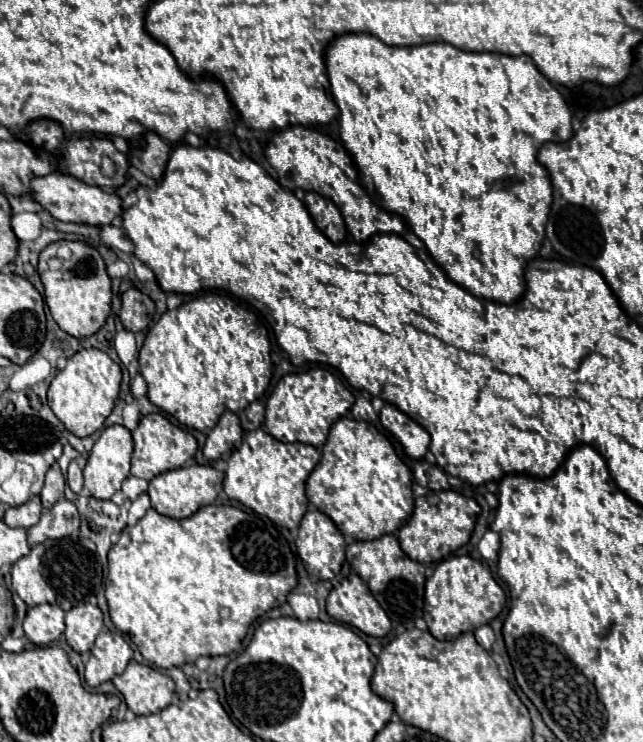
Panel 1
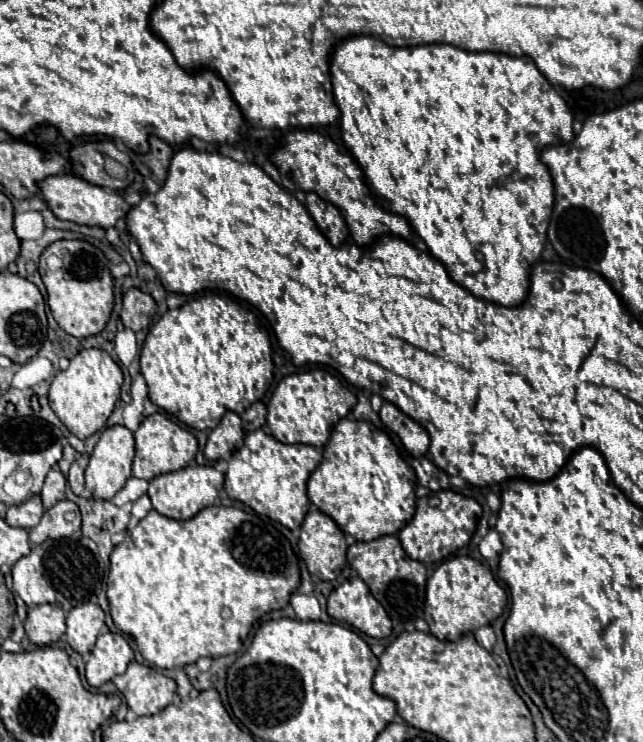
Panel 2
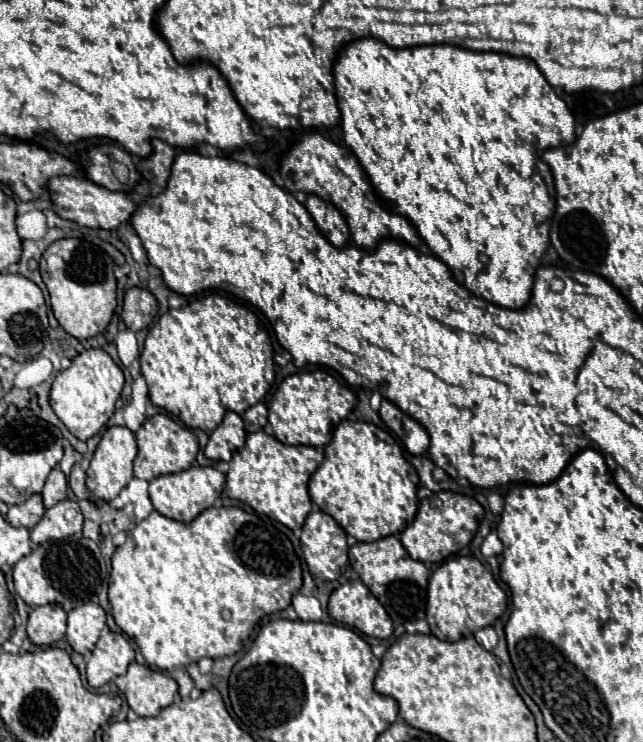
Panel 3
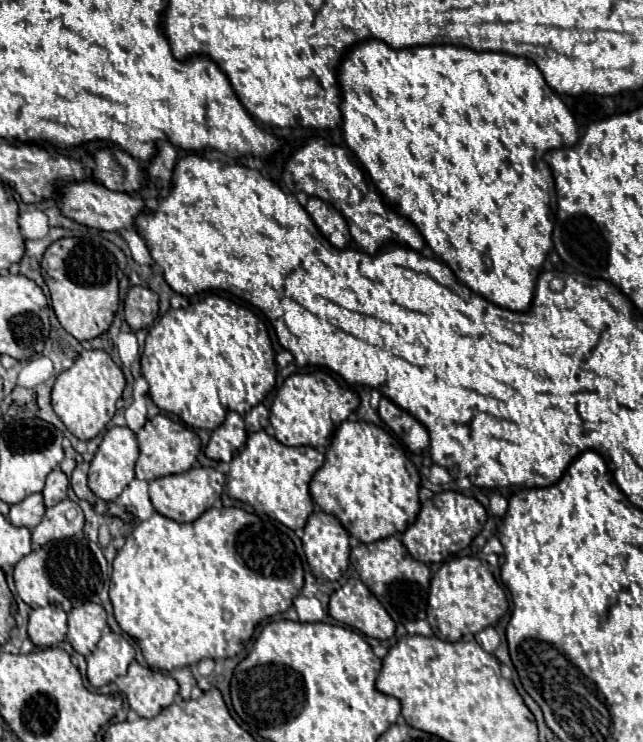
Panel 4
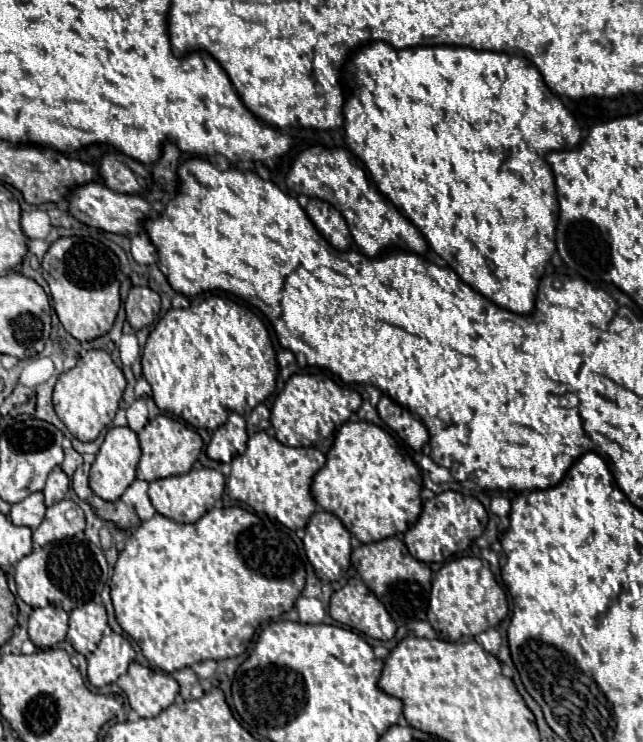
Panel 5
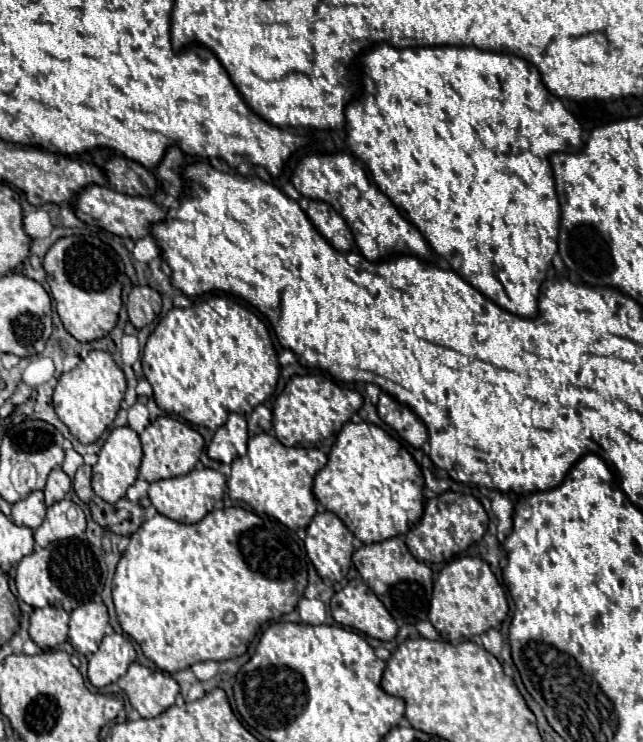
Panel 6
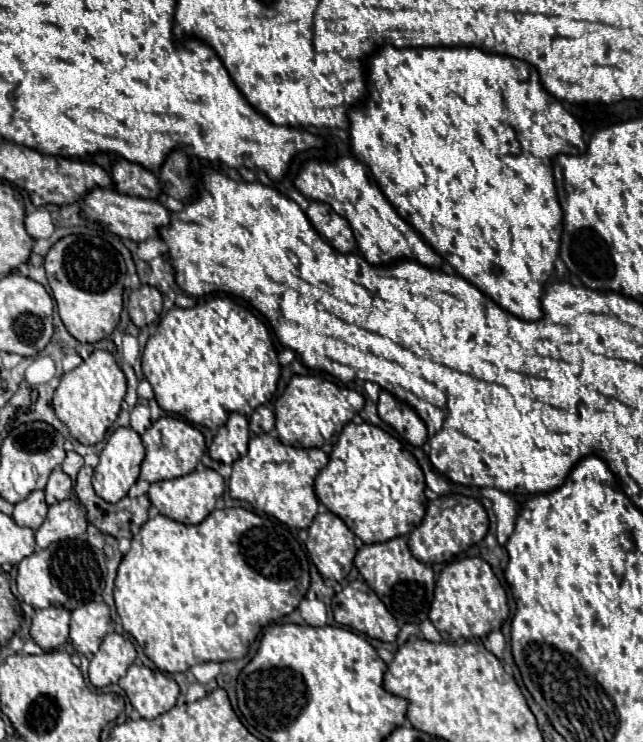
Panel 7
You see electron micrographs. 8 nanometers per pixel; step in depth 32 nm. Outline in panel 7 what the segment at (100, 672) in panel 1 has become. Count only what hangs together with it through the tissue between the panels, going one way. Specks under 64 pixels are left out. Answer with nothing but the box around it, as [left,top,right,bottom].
[88,632,136,688]

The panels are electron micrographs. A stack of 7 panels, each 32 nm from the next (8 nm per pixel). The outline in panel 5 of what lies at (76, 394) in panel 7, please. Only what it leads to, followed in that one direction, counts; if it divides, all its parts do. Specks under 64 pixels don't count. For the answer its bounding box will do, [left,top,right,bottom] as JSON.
[52,350,126,442]

